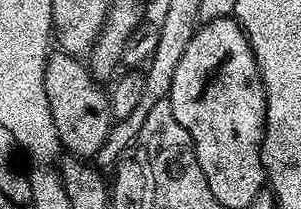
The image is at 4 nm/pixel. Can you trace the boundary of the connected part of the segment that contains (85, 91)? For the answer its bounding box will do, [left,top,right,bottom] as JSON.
[46,50,114,158]

